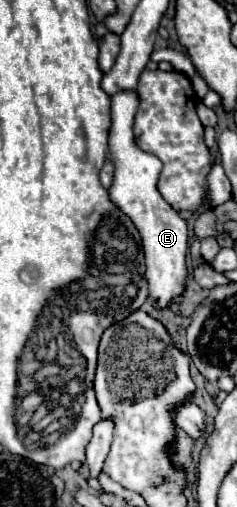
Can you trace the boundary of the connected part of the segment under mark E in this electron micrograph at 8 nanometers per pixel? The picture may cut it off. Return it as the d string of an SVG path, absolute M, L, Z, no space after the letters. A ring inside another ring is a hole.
M122 91L112 95L112 127L110 127L110 153L114 159L114 183L110 187L112 203L132 219L140 237L146 257L146 281L150 291L150 301L158 311L164 311L172 305L176 297L182 297L190 283L190 271L186 265L188 253L188 227L186 221L162 199L156 189L156 181L162 169L160 159L146 151L140 151L134 143L132 123L138 107L136 91Z

